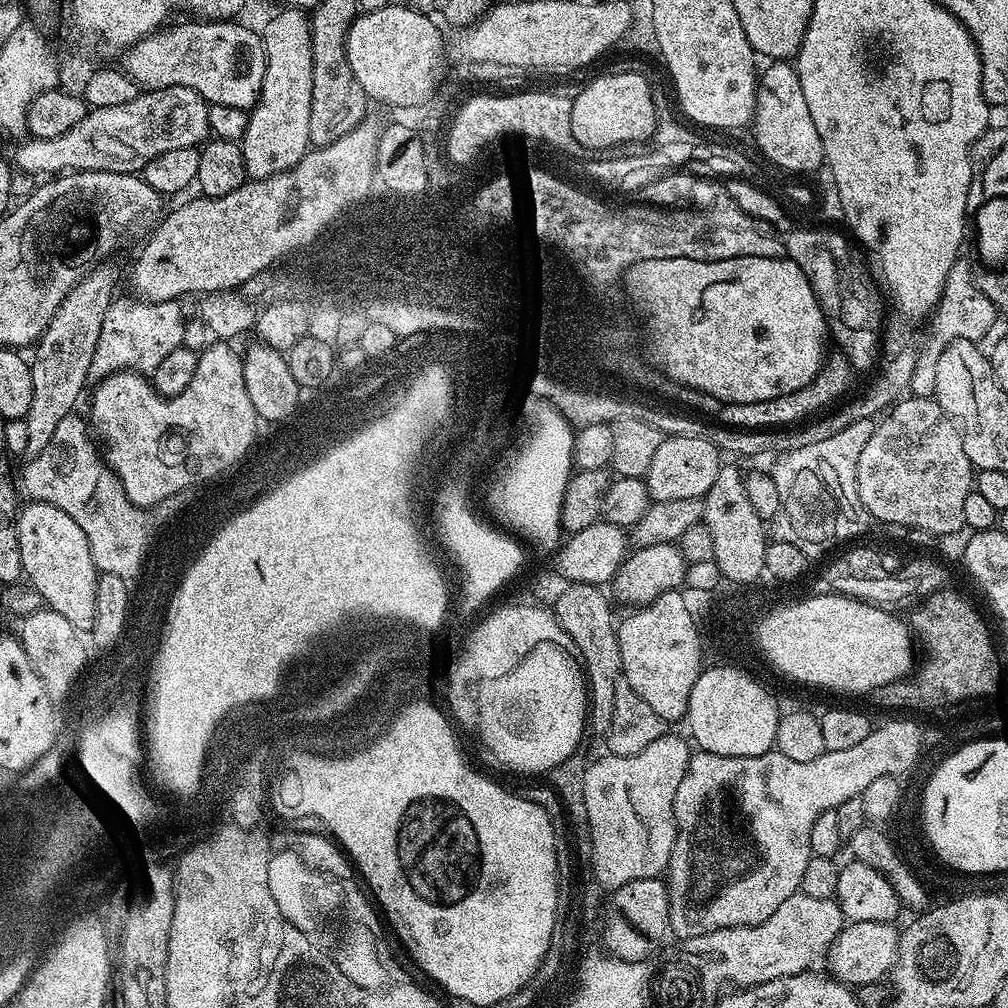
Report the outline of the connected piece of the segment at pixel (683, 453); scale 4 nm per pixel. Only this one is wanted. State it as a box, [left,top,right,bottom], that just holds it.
[642,435,721,502]

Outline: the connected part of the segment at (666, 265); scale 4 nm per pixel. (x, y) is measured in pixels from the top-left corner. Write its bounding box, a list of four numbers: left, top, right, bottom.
[626,256,830,404]

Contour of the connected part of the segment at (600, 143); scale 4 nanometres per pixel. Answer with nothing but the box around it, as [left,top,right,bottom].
[570,70,658,149]

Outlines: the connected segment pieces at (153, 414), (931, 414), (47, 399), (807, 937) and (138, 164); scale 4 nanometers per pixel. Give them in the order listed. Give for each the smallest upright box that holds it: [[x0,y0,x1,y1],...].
[[88,340,260,509],[856,394,974,536],[24,266,120,459],[675,894,846,995],[12,86,209,176]]

